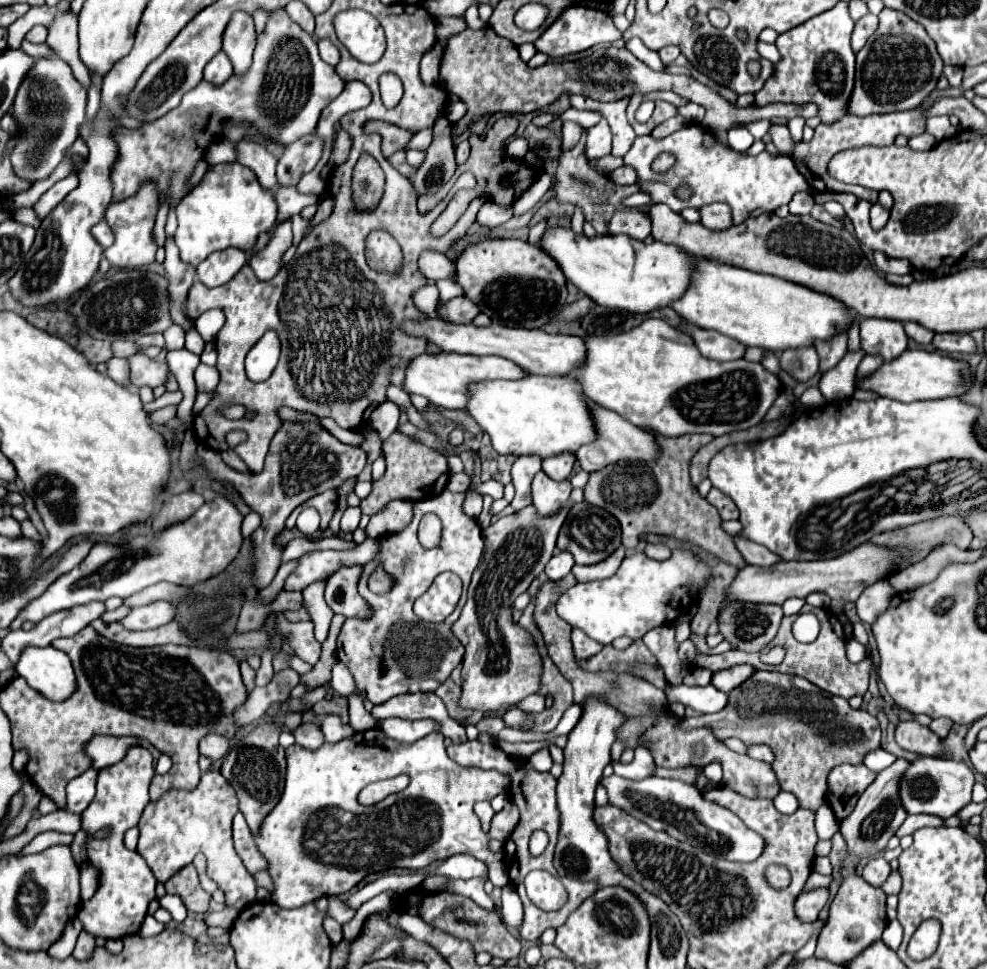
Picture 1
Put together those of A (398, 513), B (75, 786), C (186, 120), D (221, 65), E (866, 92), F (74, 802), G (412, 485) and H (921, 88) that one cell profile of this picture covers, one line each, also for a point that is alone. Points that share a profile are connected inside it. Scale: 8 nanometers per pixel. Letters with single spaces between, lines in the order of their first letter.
A
B F
C
D
E H
G

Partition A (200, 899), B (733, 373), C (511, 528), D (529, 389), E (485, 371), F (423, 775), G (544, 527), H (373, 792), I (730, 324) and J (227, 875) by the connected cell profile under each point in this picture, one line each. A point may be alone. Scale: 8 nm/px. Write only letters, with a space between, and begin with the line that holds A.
A
B
C G
D
E
F
H
I
J

